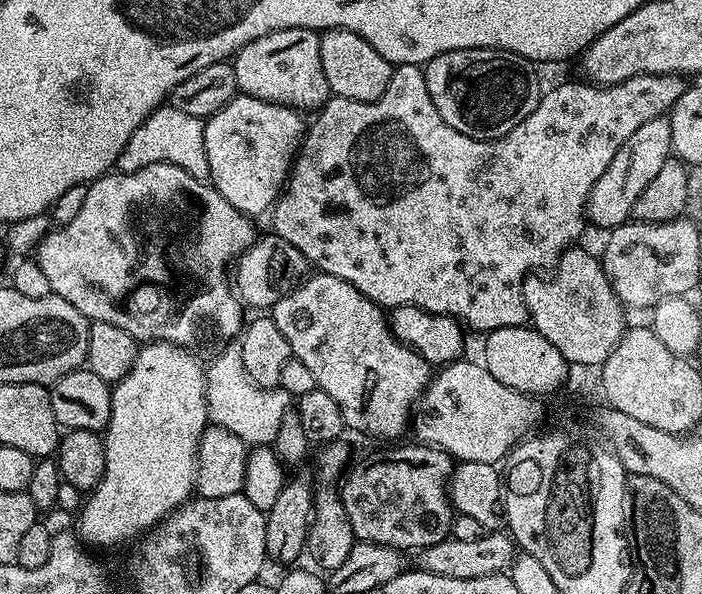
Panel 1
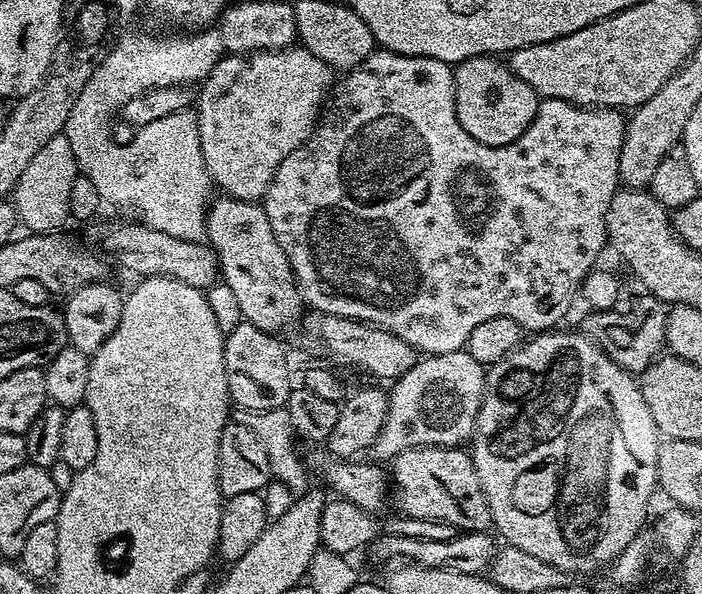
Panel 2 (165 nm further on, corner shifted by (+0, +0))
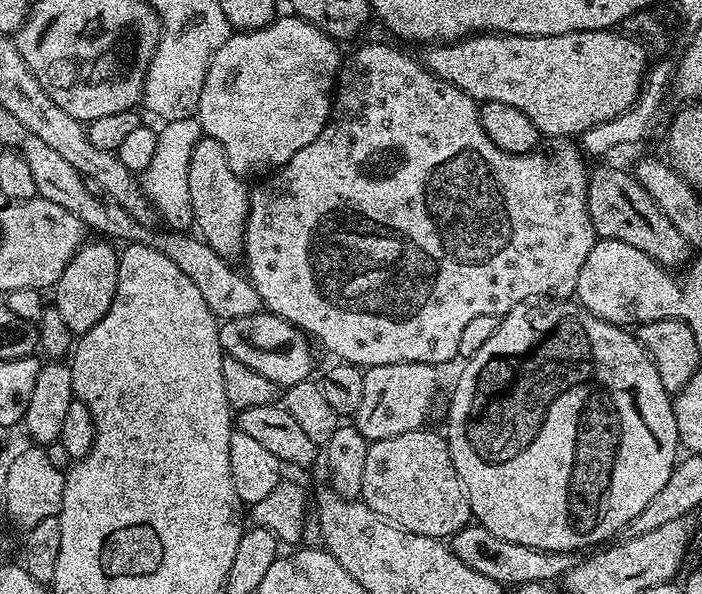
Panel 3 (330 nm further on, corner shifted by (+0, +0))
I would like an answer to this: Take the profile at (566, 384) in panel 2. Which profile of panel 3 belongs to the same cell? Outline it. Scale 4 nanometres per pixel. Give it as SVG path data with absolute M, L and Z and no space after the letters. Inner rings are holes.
M531 303L514 306L514 310L500 317L498 330L494 330L494 335L484 343L482 350L467 357L465 364L468 365L461 370L460 377L456 380L456 389L452 392L452 401L448 404L446 439L454 470L464 483L475 523L490 530L490 534L498 534L498 538L506 538L506 542L518 542L522 546L547 552L580 554L583 548L592 550L619 537L624 527L634 518L638 518L638 514L642 514L642 510L646 510L650 502L654 502L654 494L658 494L658 490L666 486L678 463L676 448L680 444L680 435L672 409L673 397L666 386L662 386L662 378L658 378L658 370L652 357L635 335L627 327L608 324L602 318L590 314L579 303L549 304L552 304L549 308L532 308L536 306Z

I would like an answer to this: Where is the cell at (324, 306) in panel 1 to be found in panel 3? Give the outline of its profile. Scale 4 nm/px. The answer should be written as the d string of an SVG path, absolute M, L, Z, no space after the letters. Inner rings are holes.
M202 138L190 154L190 206L192 222L201 240L225 258L239 257L244 251L244 227L248 224L249 185L234 170L222 150L222 142Z

